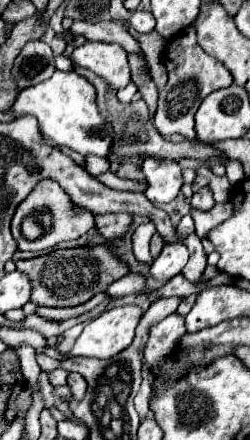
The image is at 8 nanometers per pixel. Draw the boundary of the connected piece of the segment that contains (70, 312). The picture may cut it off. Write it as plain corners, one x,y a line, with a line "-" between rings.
98,294
92,300
88,300
86,304
80,304
80,306
74,306
74,308
38,308
38,314
48,318
48,320
66,320
66,318
74,318
74,316
80,316
80,314
92,310
94,306
98,306
106,298
108,298
106,294

